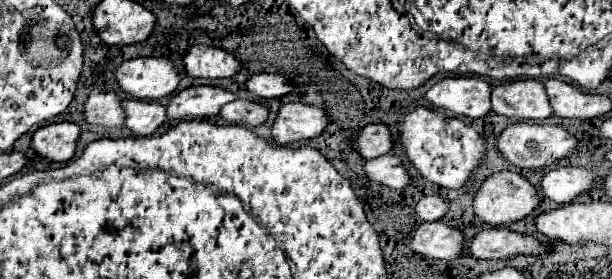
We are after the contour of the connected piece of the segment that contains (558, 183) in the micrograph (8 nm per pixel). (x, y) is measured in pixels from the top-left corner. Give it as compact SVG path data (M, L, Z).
M560 166L544 172L540 180L540 192L542 196L558 204L568 204L574 196L588 192L594 180L596 176L590 170L576 168L576 166Z

